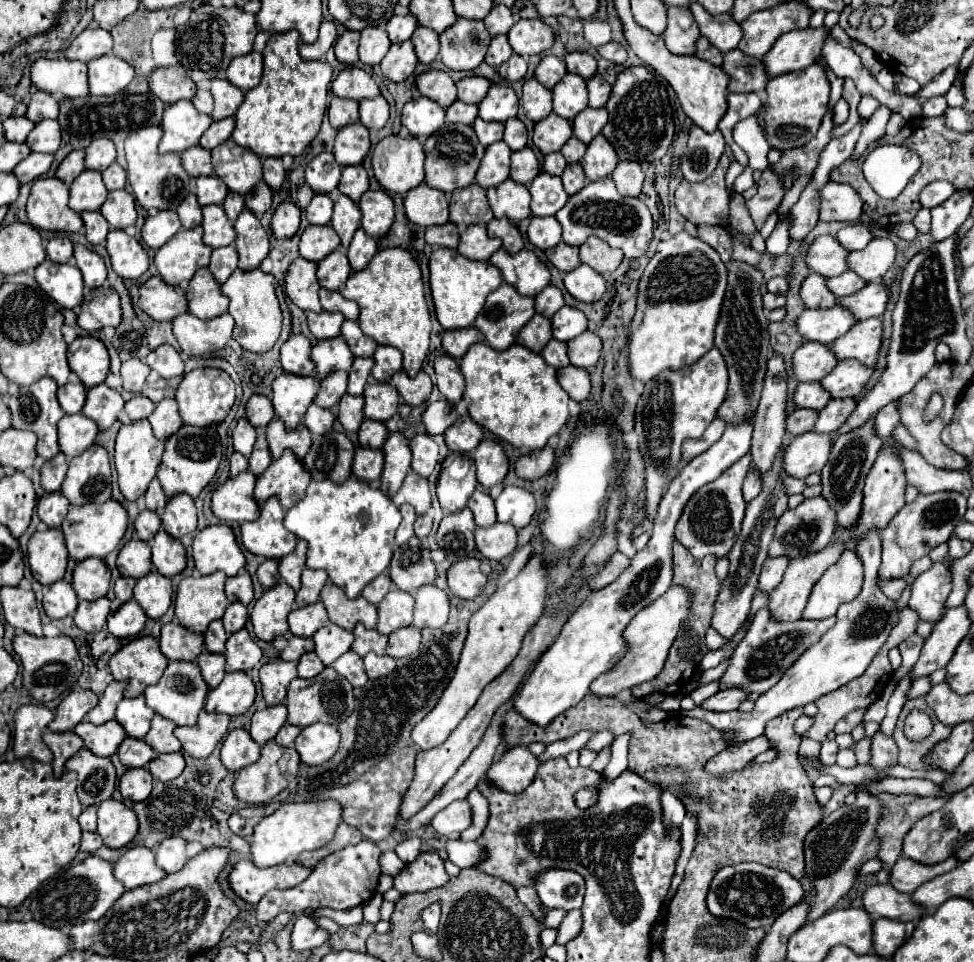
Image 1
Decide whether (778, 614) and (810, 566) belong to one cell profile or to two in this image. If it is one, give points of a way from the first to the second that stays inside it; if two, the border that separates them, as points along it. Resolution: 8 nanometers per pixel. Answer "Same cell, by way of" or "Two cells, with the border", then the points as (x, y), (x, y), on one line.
Same cell, by way of (786, 602)

